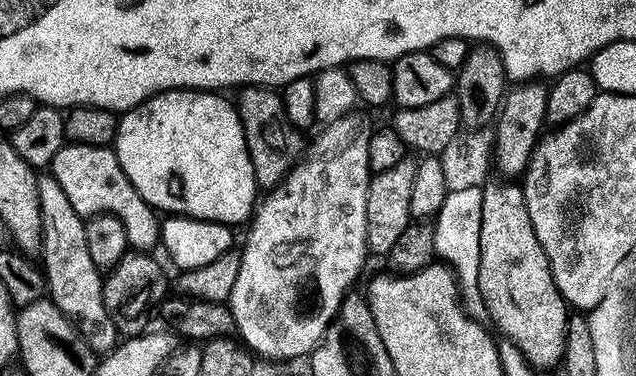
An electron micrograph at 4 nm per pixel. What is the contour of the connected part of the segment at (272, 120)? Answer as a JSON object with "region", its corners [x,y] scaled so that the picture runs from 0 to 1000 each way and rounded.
{"region":[[[390,226],[374,253],[371,287],[384,338],[399,471],[414,505],[423,508],[462,447],[465,431],[473,420],[478,404],[476,356],[451,327],[442,245],[417,226]]]}

